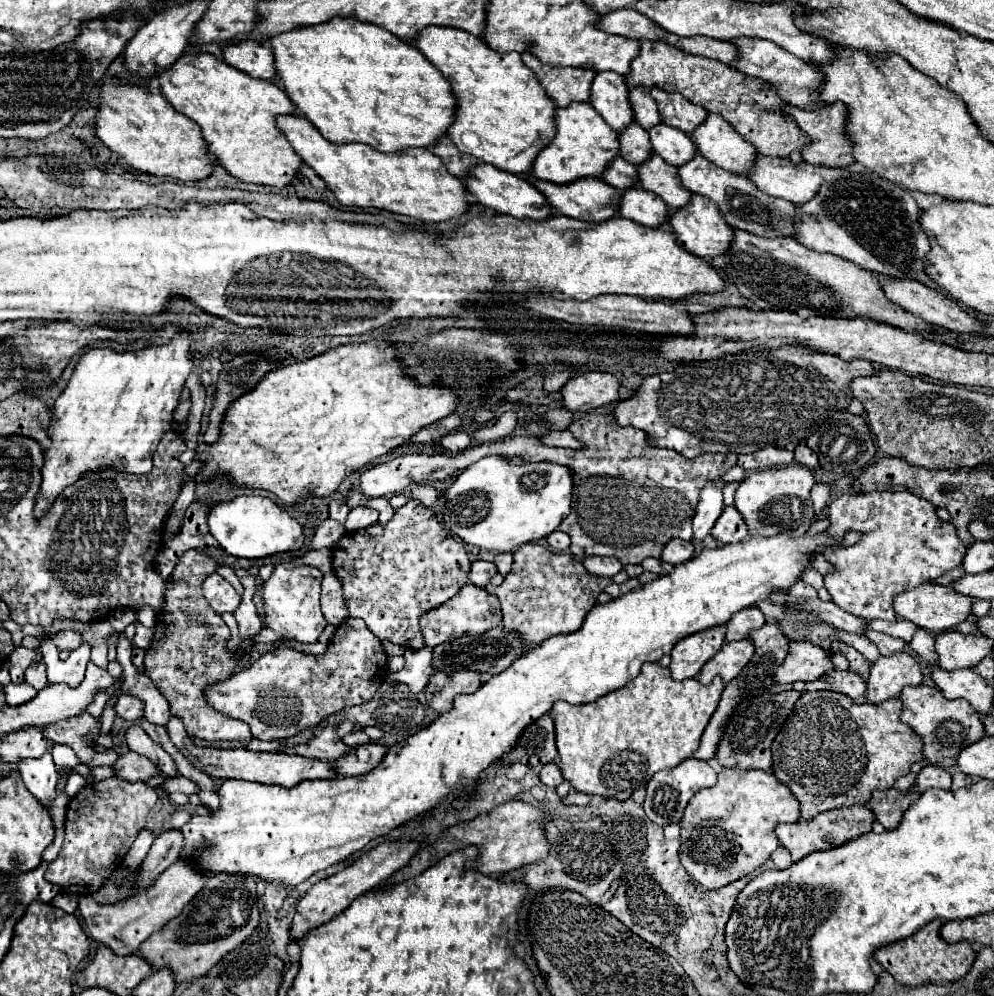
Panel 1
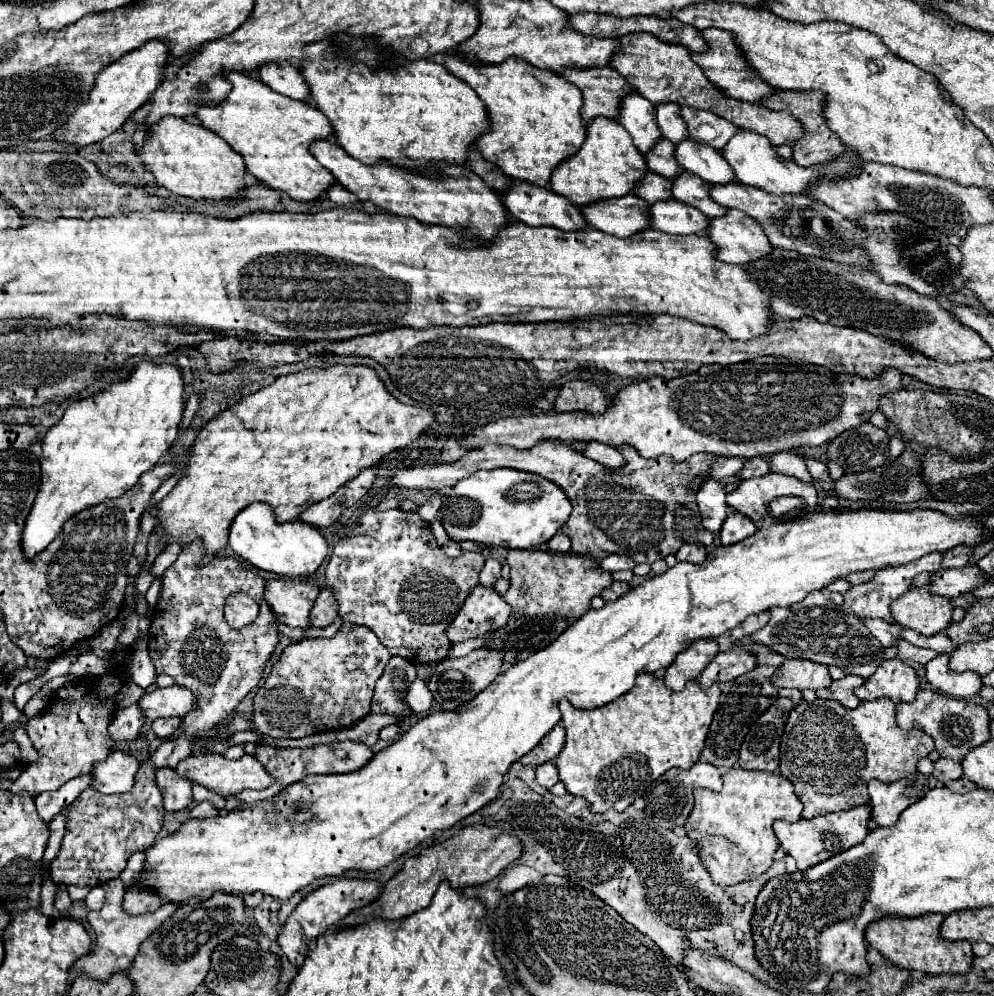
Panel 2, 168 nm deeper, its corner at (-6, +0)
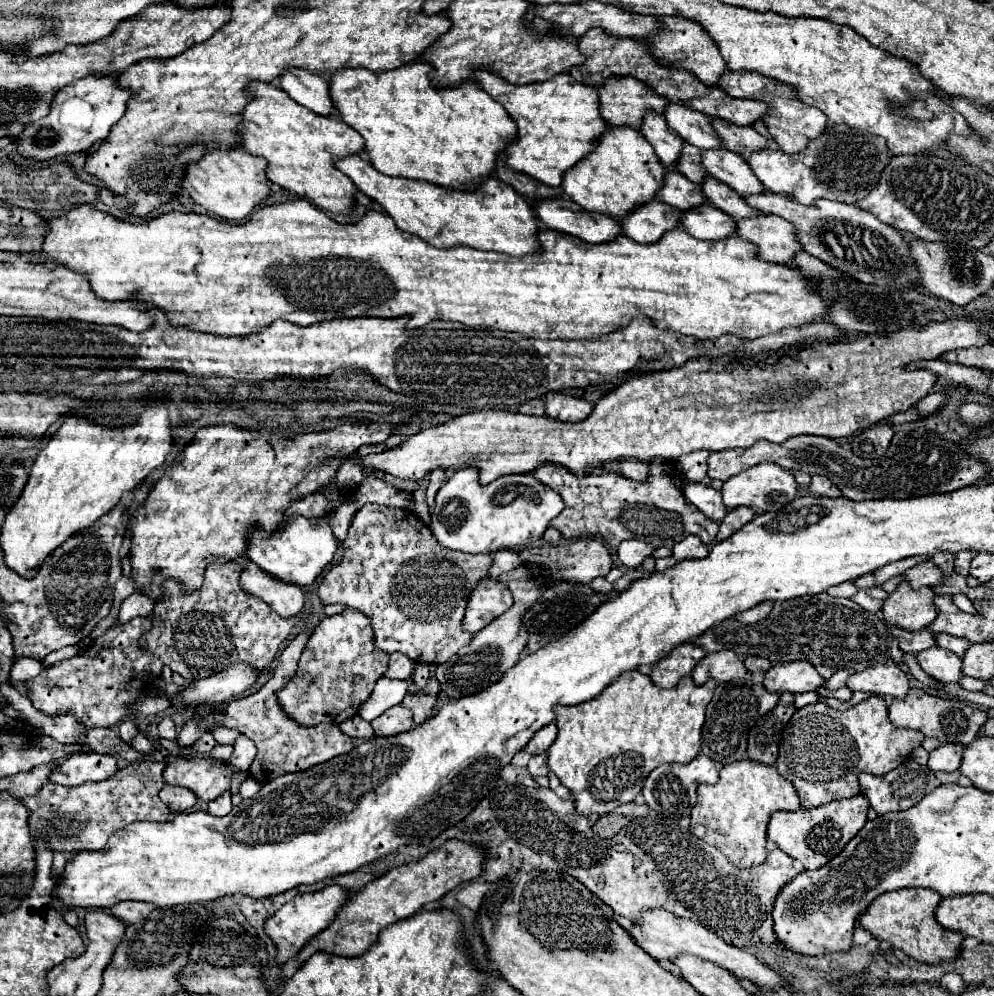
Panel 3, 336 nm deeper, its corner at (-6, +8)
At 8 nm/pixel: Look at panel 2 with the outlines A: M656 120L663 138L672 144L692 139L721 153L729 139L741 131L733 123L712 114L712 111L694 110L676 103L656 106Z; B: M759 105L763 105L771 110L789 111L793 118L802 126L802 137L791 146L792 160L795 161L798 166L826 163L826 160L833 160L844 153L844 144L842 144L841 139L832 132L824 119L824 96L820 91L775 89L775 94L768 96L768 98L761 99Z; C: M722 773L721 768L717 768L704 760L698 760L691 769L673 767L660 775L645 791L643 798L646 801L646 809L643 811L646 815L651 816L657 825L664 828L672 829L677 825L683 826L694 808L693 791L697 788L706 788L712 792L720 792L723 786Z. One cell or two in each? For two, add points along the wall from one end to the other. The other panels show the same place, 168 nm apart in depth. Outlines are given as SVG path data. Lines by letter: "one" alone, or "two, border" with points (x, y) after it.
A: two, border (681, 106), (680, 113), (687, 127), (689, 138)
B: one
C: one

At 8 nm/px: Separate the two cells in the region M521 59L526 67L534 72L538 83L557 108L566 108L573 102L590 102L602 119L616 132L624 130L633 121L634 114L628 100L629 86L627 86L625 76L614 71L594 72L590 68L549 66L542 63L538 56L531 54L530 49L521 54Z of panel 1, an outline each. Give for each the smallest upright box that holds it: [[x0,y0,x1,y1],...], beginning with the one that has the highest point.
[[521,50,596,108],[590,71,634,132]]

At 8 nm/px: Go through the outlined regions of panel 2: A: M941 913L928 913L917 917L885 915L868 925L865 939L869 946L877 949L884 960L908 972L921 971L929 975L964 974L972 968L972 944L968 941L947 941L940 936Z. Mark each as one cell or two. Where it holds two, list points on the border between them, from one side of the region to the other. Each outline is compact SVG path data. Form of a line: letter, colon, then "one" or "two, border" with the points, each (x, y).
A: one

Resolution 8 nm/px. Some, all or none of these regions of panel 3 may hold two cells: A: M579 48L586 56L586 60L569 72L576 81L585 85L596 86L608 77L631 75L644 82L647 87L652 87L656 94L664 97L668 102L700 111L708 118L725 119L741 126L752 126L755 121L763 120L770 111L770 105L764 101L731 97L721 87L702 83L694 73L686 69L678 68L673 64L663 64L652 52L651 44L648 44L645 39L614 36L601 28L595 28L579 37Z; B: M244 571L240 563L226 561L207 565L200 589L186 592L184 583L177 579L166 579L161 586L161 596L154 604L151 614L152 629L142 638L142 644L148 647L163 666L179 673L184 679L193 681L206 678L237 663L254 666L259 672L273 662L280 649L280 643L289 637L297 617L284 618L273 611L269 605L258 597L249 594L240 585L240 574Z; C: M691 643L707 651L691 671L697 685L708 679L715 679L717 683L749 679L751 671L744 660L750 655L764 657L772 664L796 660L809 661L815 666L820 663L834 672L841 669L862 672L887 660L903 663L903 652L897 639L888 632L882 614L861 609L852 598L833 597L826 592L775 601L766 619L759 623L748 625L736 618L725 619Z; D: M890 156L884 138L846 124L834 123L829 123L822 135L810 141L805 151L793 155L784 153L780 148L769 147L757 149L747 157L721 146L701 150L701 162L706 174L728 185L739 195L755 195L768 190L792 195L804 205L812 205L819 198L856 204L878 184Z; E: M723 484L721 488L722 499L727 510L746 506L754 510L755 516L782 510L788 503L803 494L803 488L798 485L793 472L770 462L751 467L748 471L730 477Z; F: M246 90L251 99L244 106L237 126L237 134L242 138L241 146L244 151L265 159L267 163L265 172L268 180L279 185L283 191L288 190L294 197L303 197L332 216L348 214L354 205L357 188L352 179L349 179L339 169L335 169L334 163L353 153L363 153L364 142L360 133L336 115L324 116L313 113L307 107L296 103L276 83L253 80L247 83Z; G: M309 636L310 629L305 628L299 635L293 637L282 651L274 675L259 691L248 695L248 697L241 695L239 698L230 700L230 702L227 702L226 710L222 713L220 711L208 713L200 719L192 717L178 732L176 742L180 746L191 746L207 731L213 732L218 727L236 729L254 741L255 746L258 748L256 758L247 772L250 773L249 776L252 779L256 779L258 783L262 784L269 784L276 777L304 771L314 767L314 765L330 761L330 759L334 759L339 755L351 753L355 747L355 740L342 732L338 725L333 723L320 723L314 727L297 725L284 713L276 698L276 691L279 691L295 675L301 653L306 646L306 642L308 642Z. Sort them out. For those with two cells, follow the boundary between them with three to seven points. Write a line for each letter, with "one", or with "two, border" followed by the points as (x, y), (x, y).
A: one
B: one
C: two, border (707, 653), (727, 648), (733, 650), (743, 660)
D: two, border (746, 157), (745, 161), (764, 190)
E: one
F: one
G: one

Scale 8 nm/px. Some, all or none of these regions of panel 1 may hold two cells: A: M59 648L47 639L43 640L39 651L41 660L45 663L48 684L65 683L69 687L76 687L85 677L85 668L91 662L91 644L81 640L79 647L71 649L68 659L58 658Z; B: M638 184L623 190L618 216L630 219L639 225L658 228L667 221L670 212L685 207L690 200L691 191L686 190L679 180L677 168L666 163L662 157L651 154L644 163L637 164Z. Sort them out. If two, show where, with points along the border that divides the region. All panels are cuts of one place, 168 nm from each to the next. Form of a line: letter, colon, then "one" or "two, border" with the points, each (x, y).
A: one
B: two, border (637, 186), (655, 193), (672, 210)

